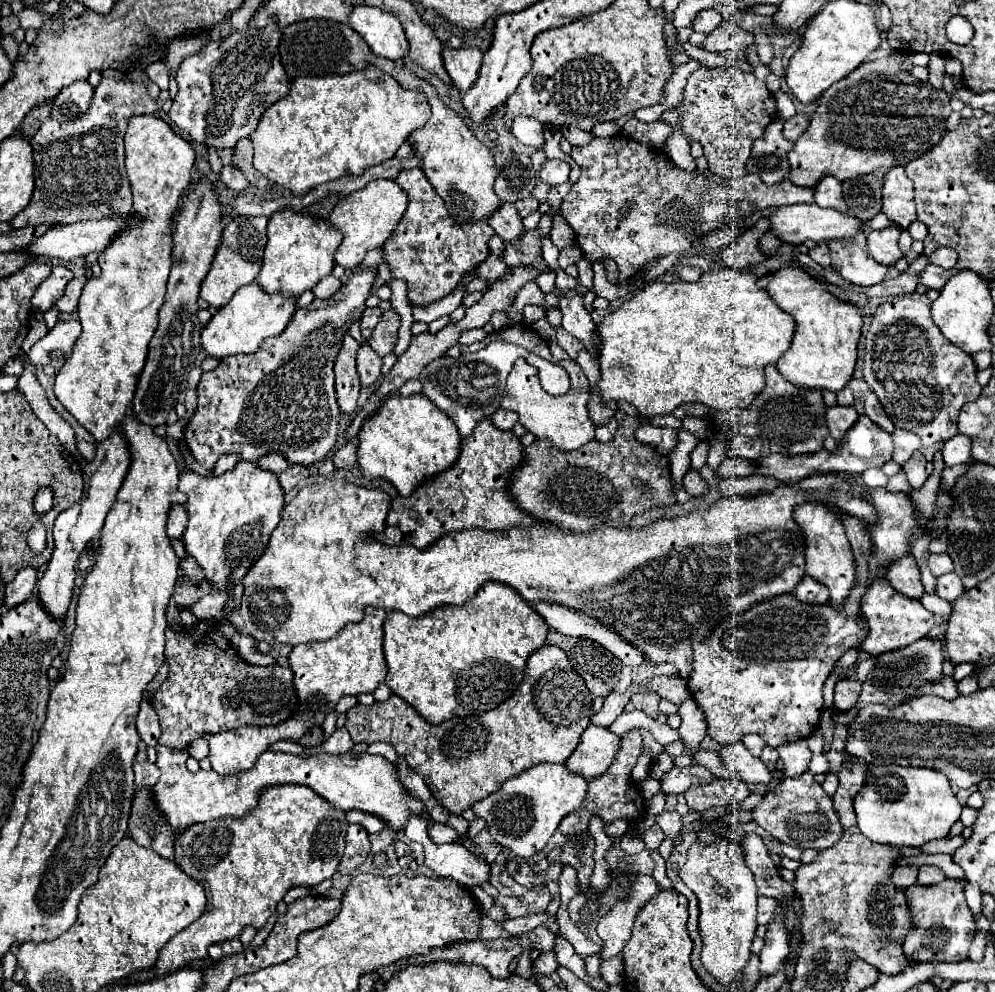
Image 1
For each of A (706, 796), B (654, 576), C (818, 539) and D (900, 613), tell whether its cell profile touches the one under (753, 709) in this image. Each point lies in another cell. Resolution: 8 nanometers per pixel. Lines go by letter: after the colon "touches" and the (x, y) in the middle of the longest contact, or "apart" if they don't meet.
A: apart
B: touches (725, 620)
C: touches (855, 570)
D: touches (861, 599)

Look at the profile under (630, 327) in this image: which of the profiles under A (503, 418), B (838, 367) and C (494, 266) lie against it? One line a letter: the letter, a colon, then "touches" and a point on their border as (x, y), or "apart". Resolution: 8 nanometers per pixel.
A: apart
B: touches (786, 313)
C: apart

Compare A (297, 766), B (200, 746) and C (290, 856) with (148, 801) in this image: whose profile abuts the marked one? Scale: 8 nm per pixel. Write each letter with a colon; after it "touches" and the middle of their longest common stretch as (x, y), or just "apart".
A: touches (161, 811)
B: apart
C: touches (173, 847)

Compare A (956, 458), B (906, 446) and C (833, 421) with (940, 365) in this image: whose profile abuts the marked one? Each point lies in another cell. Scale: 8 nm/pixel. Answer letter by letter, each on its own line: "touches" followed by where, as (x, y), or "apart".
A: touches (948, 438)
B: touches (913, 432)
C: apart

